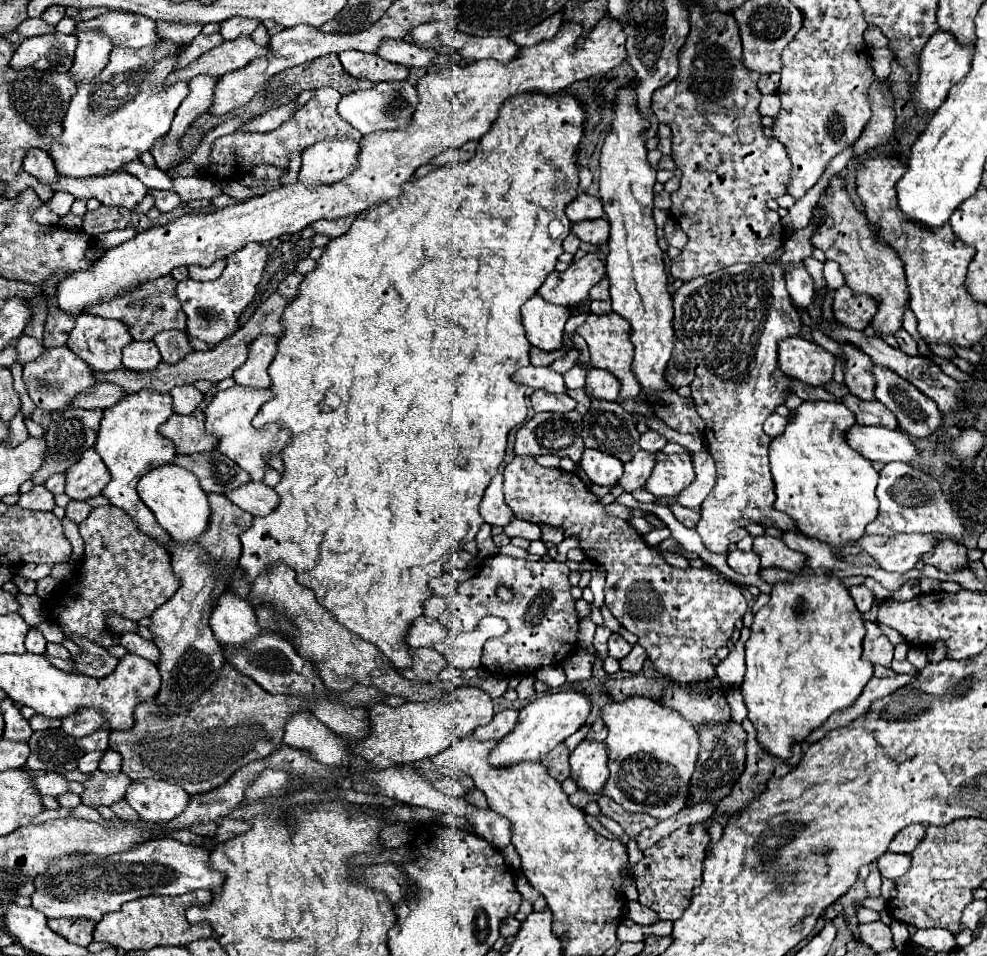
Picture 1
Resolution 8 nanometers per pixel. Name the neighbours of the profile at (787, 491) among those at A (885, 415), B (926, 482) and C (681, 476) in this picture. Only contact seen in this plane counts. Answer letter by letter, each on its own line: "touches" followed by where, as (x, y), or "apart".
A: touches (849, 409)
B: touches (877, 501)
C: apart

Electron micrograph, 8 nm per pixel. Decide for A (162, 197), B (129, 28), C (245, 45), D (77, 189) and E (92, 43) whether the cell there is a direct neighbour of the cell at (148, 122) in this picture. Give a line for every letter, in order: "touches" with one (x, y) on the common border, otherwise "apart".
A: apart
B: touches (131, 47)
C: touches (173, 82)
D: touches (89, 176)
E: touches (101, 70)

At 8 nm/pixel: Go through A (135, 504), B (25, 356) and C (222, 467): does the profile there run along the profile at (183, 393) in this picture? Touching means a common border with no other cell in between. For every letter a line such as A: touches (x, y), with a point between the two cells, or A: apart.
A: touches (171, 402)
B: apart
C: apart

